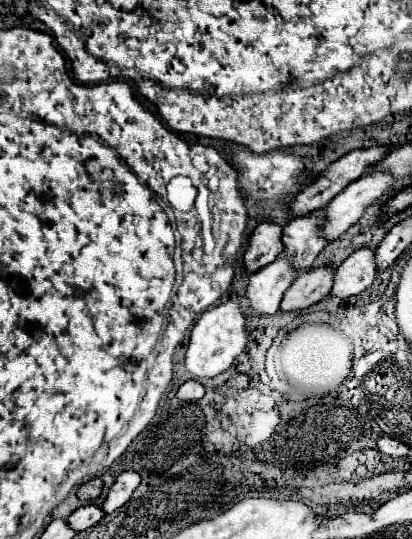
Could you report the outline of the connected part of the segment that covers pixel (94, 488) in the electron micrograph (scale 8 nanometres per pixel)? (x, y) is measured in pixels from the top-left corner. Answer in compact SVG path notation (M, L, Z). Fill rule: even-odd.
M92 478L88 482L84 482L80 488L78 488L78 498L88 502L88 500L94 500L98 498L102 492L102 480L100 478Z

